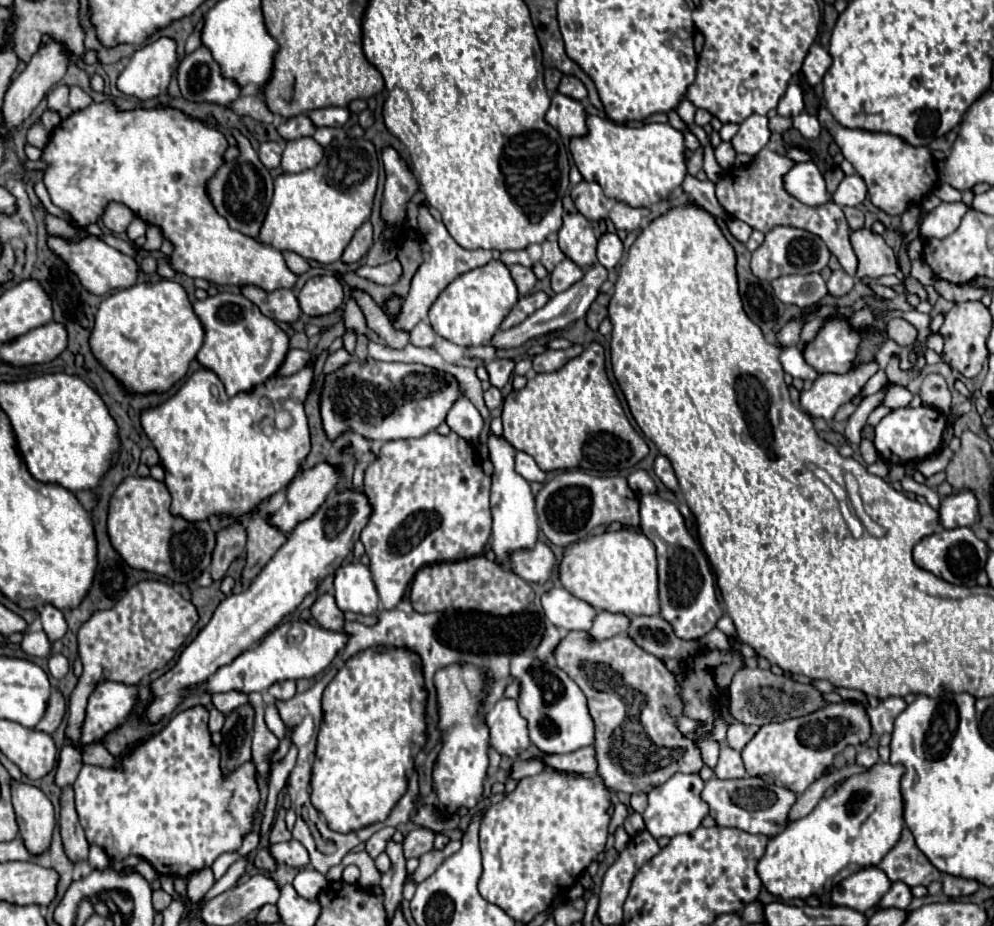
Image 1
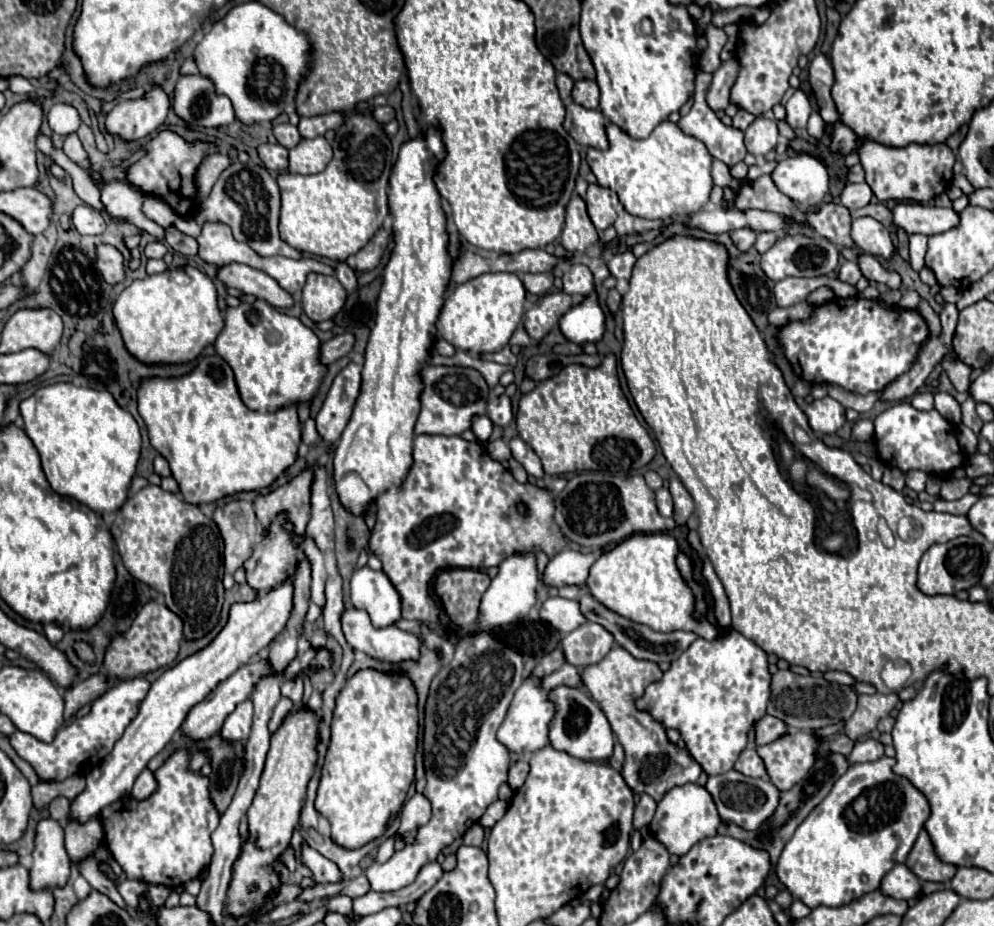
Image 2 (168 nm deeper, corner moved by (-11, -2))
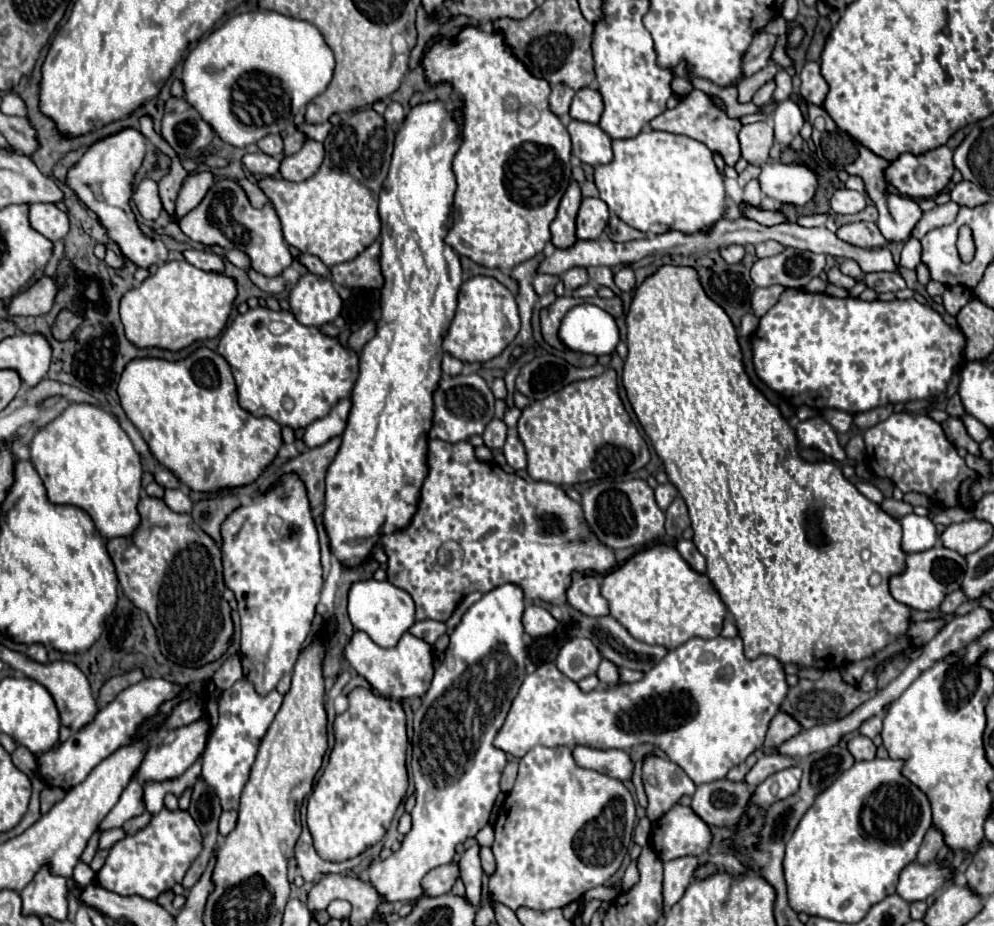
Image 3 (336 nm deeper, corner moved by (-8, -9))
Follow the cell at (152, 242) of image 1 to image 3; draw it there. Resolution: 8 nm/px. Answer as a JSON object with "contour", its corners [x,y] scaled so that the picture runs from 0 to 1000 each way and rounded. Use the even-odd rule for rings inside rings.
{"contour":[[[230,192],[218,194],[210,203],[204,218],[186,235],[180,238],[180,246],[194,261],[200,261],[206,266],[220,263],[230,270],[240,268],[251,276],[253,287],[265,298],[279,298],[295,283],[291,266],[287,266],[285,253],[283,253],[283,240],[279,235],[275,220],[267,218],[265,225],[257,225],[251,218],[248,207],[242,203],[238,194],[230,194]],[[228,242],[230,242],[230,248],[228,248]]]}

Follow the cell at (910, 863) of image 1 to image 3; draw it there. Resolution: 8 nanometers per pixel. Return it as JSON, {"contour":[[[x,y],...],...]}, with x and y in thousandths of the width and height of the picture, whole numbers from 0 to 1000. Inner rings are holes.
{"contour":[[[937,894],[929,905],[929,911],[927,911],[925,922],[923,922],[923,931],[935,933],[945,922],[947,916],[949,916],[949,903],[941,894]]]}

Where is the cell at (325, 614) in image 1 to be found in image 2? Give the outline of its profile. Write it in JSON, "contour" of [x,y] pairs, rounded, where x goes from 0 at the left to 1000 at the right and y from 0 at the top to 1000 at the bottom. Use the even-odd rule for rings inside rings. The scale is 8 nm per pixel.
{"contour":[[[356,656],[346,660],[344,679],[350,697],[358,703],[366,703],[374,712],[402,716],[410,712],[419,714],[423,710],[425,692],[421,684],[410,684],[396,675],[388,679],[376,679],[372,666]]]}

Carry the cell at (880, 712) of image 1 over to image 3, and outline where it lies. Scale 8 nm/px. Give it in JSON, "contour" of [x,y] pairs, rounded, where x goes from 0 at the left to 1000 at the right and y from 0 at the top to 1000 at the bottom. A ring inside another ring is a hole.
{"contour":[[[878,773],[878,775],[874,775],[874,778],[870,778],[870,780],[866,782],[864,790],[866,790],[868,795],[872,795],[872,797],[880,797],[882,793],[886,793],[886,784],[888,784],[888,778],[886,778],[884,773]]]}

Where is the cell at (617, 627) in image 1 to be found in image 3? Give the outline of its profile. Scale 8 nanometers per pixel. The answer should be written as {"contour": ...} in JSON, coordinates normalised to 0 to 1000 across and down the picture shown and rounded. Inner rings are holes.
{"contour":[[[591,689],[570,691],[570,695],[562,702],[562,708],[558,713],[562,726],[566,726],[572,734],[578,734],[578,737],[599,728],[603,721],[603,715],[605,715],[603,702]]]}

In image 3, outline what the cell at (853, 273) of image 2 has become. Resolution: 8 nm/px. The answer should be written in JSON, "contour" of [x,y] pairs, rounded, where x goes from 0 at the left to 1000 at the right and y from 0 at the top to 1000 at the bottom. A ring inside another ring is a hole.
{"contour":[[[850,281],[846,285],[846,294],[852,296],[852,298],[856,298],[856,300],[860,300],[860,302],[864,302],[868,298],[868,292],[864,289],[864,285],[860,281]]]}

